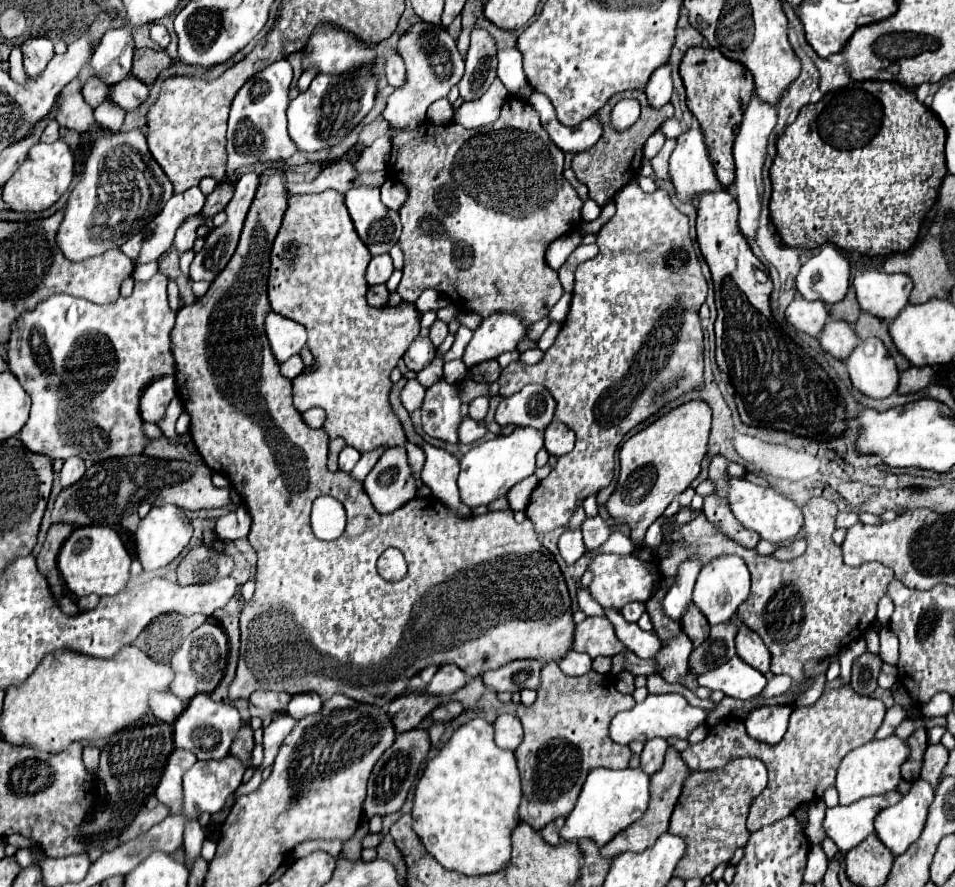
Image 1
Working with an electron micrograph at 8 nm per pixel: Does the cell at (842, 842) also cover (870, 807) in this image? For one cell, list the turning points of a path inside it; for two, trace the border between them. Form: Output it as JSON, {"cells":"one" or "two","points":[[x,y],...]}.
{"cells":"one","points":[[850,823]]}

